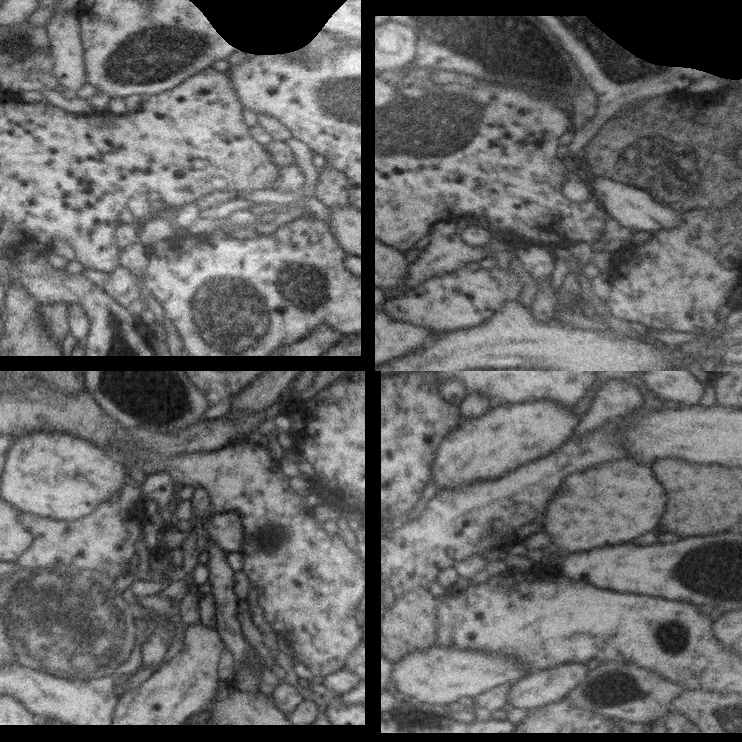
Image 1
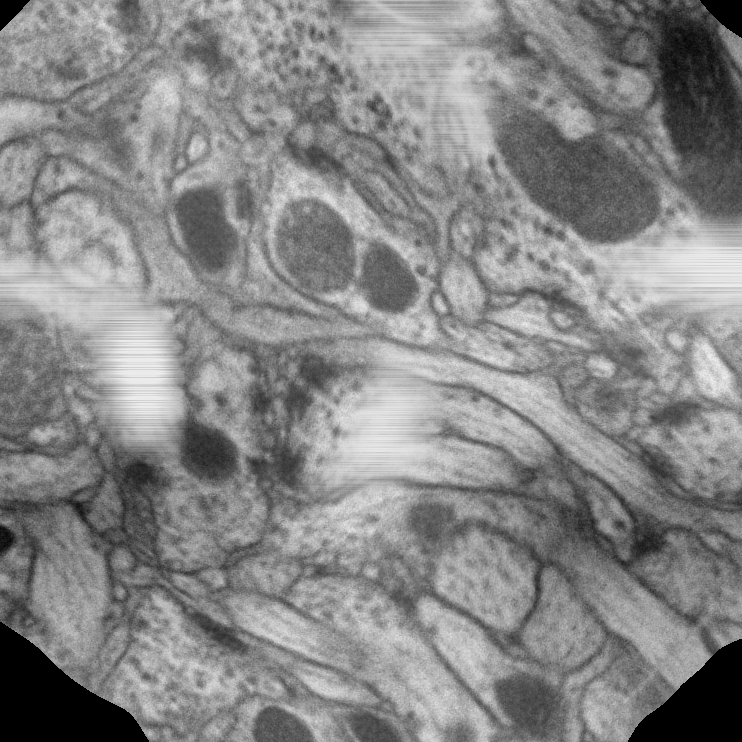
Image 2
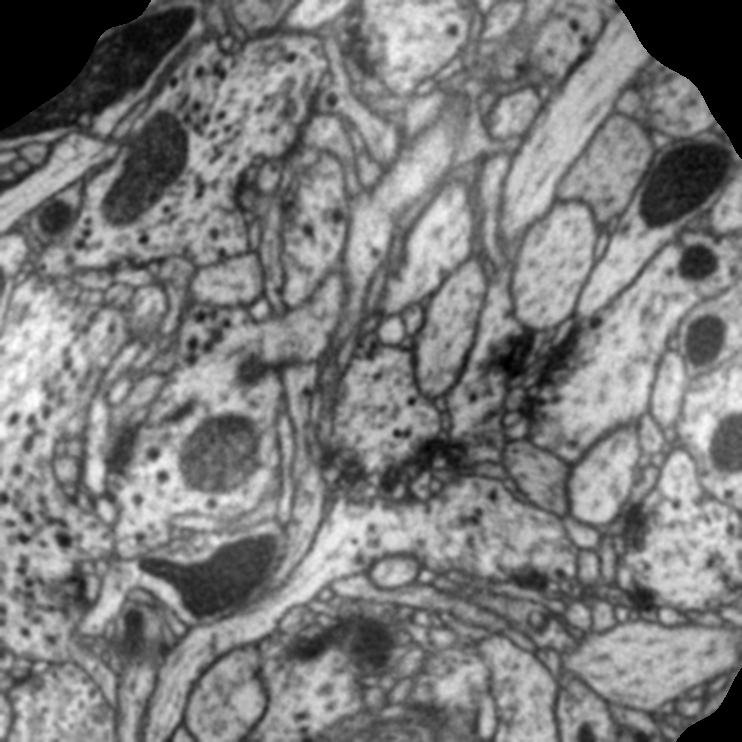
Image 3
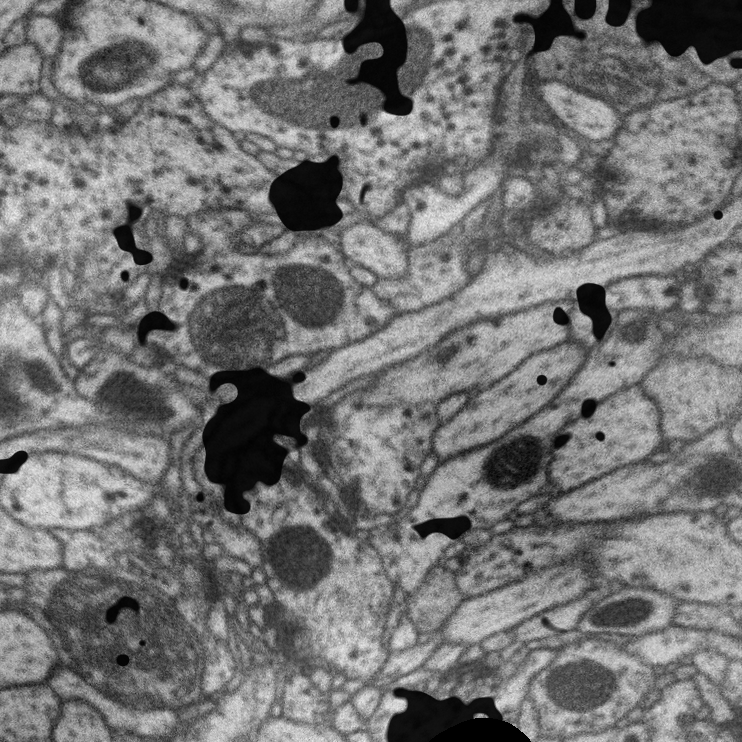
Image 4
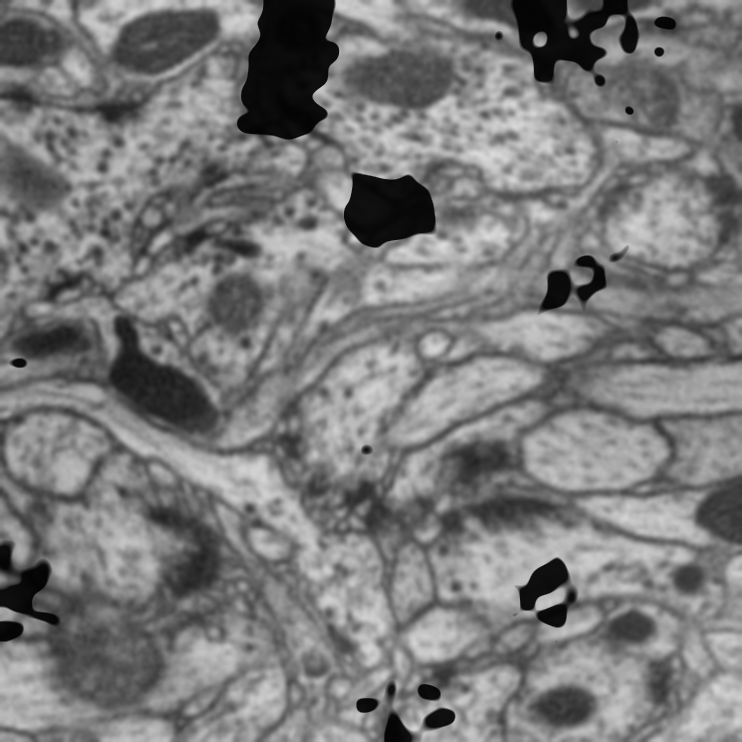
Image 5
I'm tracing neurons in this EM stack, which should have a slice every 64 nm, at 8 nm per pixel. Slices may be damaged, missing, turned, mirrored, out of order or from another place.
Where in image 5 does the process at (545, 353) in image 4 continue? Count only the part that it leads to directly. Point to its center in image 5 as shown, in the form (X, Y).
(451, 394)

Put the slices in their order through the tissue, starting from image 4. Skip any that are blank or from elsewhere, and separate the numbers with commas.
4, 2, 1, 3, 5

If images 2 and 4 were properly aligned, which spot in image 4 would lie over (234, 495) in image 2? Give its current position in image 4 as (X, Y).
(343, 565)

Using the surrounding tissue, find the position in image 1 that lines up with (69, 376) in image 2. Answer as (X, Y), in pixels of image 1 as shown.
(133, 587)

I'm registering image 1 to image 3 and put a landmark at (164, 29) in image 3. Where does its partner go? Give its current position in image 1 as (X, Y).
(552, 67)

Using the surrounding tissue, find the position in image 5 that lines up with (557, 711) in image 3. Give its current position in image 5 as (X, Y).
(262, 738)

